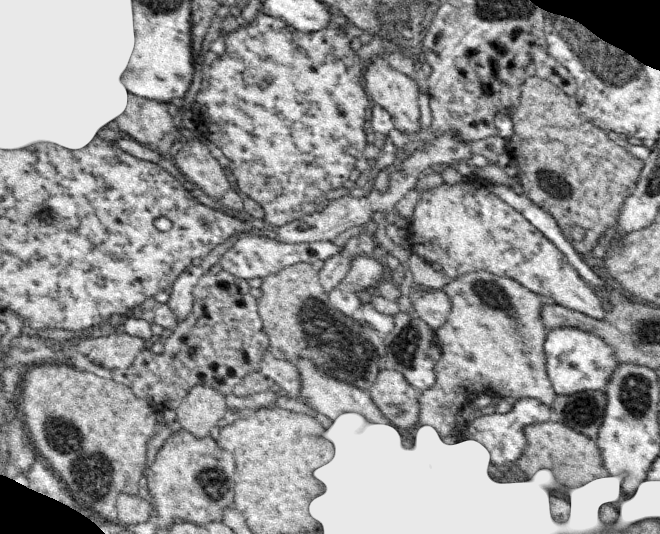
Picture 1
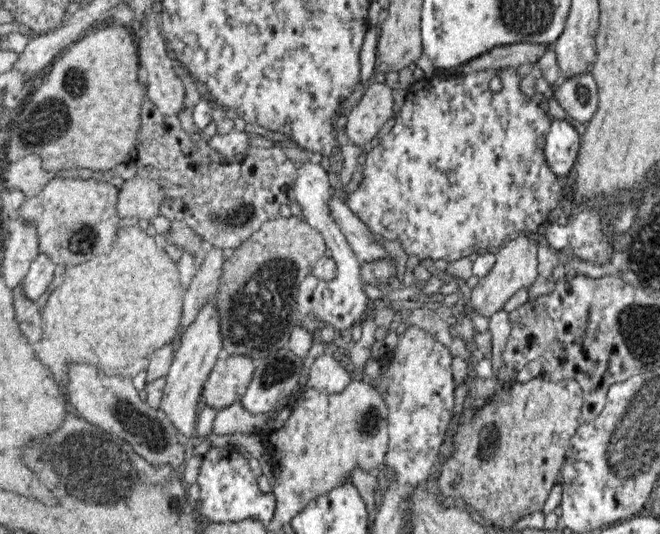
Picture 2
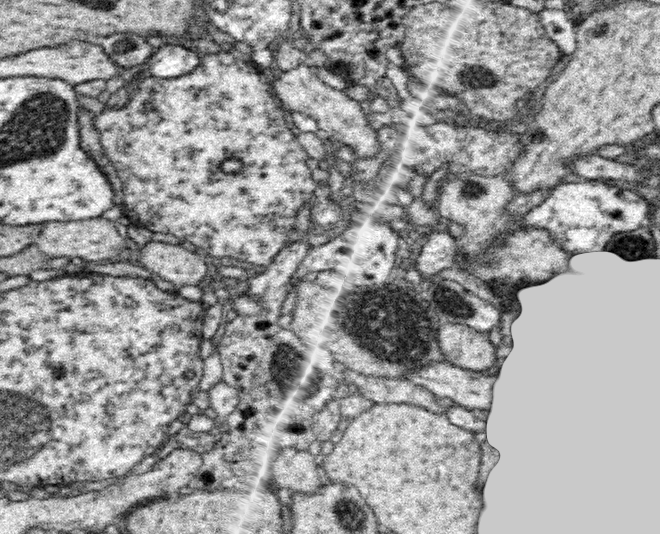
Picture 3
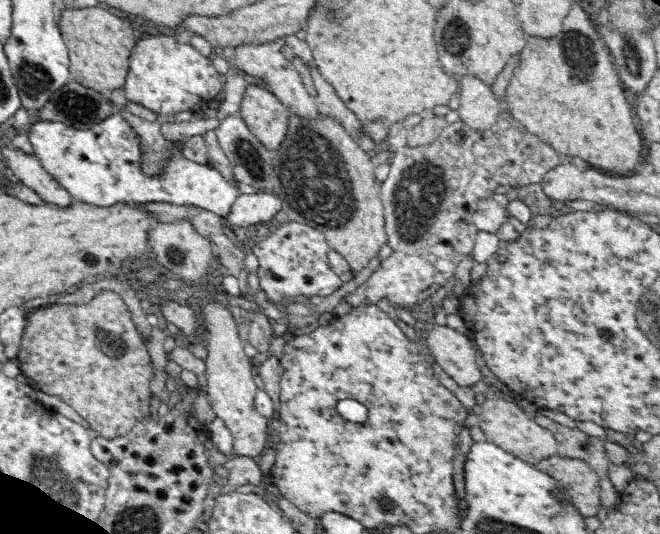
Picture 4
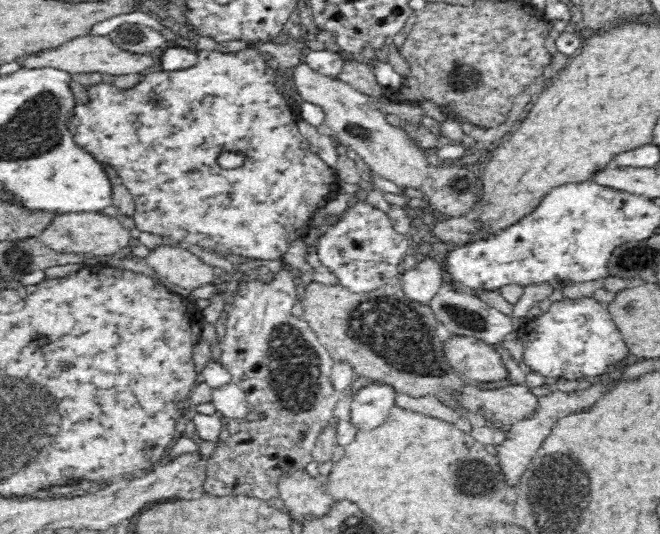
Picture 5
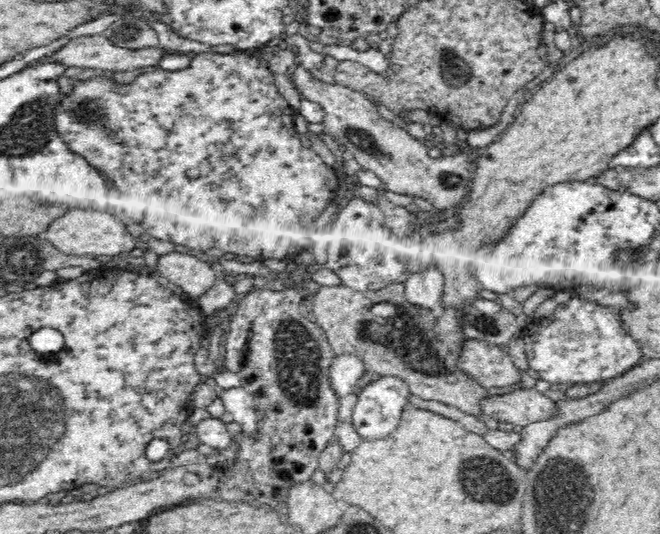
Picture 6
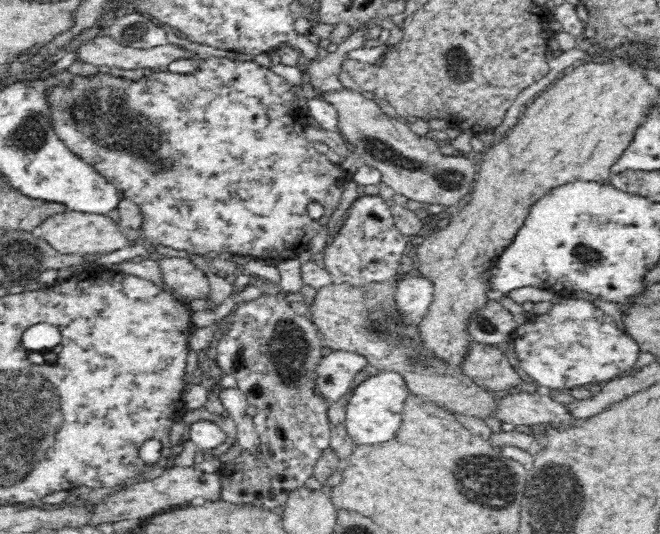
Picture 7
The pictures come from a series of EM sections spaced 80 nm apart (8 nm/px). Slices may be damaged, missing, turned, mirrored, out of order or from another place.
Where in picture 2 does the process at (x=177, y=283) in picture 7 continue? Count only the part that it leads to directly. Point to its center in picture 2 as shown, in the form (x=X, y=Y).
(x=376, y=106)

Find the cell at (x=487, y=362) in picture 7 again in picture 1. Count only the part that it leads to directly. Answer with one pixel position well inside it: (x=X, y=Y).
(x=397, y=400)

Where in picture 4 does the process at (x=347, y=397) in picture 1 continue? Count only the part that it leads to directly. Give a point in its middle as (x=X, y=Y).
(x=263, y=60)

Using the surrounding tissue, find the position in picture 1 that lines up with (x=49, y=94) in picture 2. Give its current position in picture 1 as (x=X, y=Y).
(x=67, y=467)

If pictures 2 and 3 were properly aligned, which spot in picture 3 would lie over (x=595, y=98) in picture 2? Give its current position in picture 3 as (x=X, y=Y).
(x=119, y=38)

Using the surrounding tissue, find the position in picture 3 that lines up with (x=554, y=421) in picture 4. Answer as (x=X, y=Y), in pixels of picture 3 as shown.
(x=56, y=269)

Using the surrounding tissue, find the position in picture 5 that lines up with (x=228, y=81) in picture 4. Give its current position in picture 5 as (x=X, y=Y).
(x=518, y=365)

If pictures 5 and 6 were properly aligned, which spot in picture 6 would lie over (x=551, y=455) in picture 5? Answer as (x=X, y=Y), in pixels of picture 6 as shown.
(x=556, y=456)

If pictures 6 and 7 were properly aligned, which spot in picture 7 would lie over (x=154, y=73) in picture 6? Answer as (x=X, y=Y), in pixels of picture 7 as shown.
(x=159, y=74)

